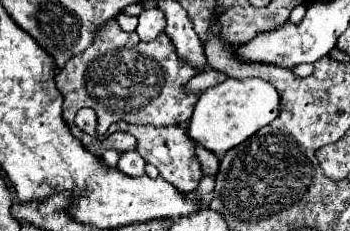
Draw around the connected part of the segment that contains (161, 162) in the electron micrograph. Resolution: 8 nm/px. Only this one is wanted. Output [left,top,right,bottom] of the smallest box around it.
[105,122,202,192]

